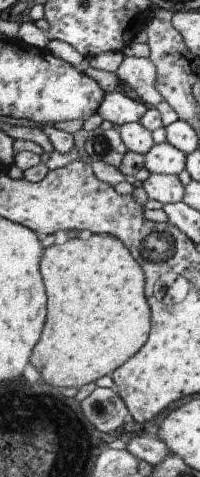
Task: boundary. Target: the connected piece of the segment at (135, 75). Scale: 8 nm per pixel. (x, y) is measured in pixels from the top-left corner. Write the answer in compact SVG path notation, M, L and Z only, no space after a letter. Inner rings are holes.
M125 57L116 74L118 79L128 84L146 105L156 107L164 100L155 88L156 68L150 57Z

